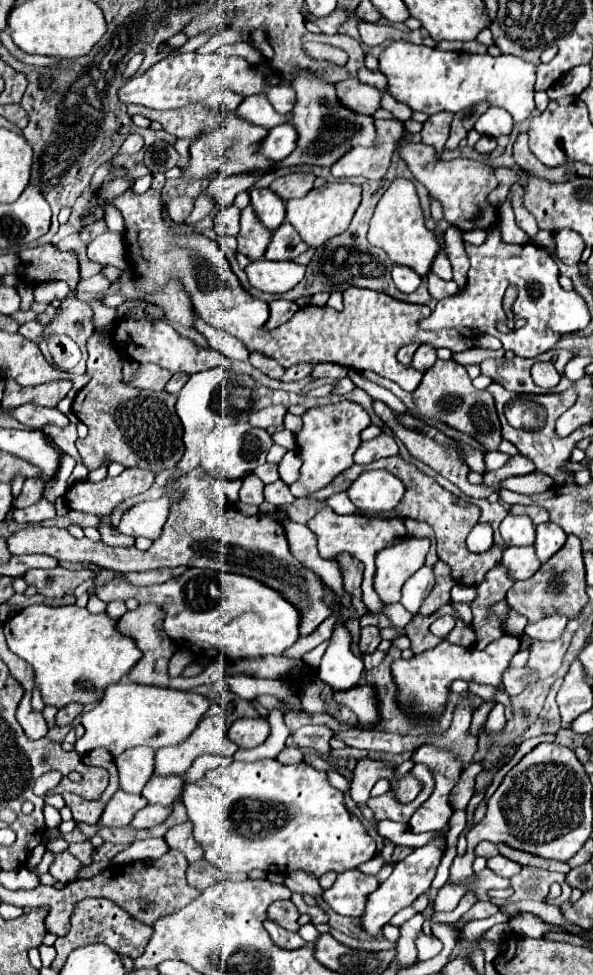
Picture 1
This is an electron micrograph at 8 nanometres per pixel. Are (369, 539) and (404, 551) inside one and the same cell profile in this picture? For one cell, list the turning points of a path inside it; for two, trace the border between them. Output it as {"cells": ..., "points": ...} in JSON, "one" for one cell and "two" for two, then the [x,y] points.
{"cells":"two","points":[[383,604],[373,586],[376,555],[382,549],[399,543],[407,536]]}

